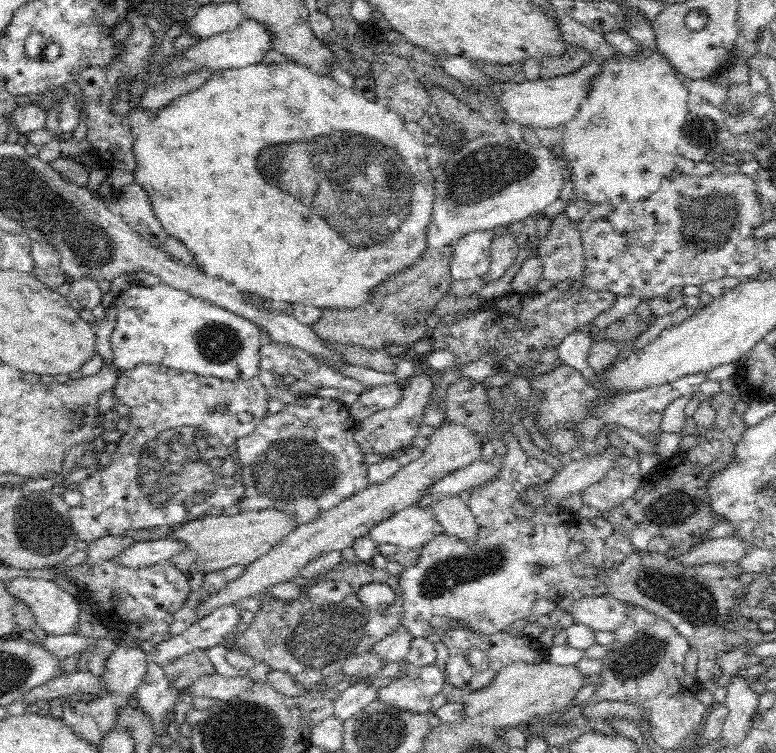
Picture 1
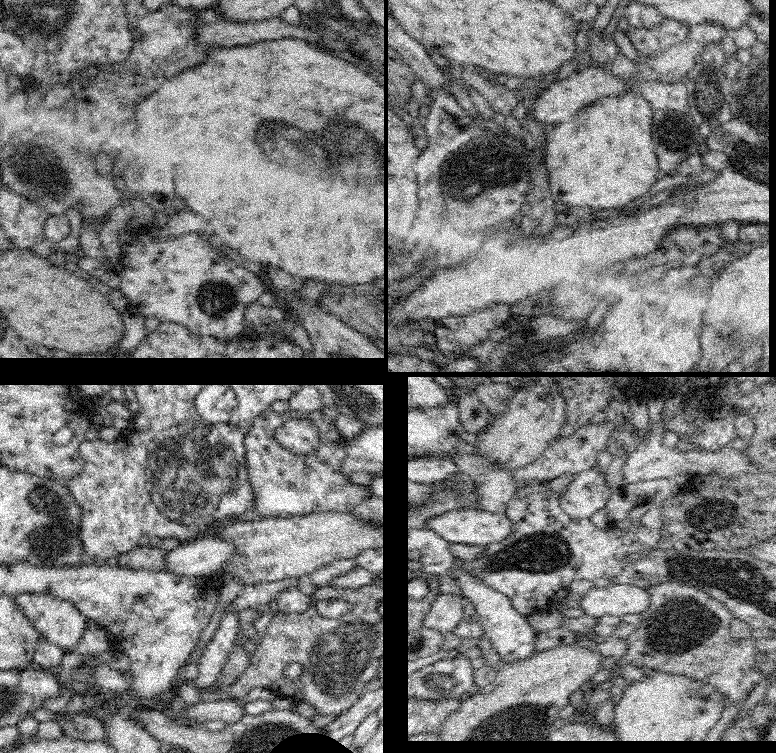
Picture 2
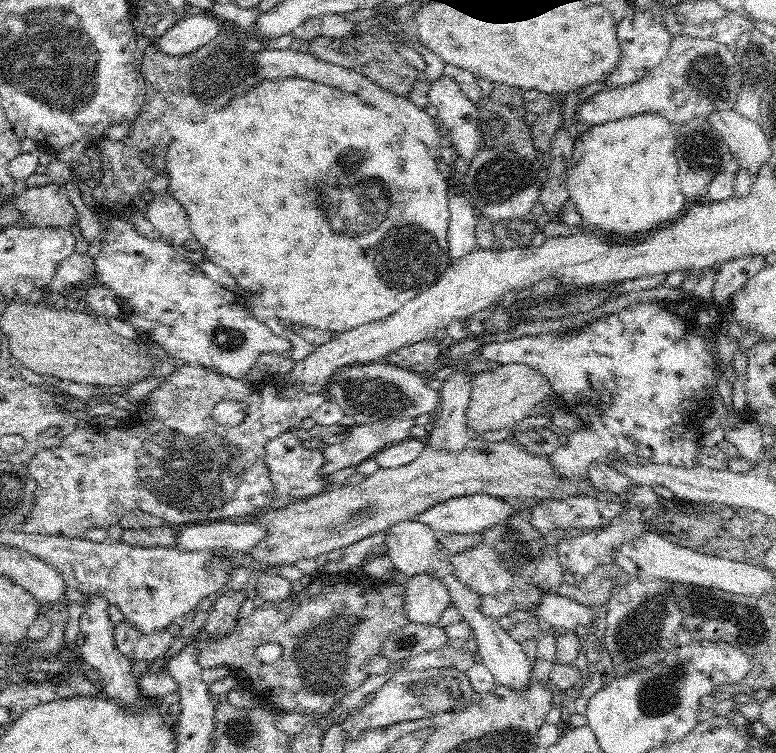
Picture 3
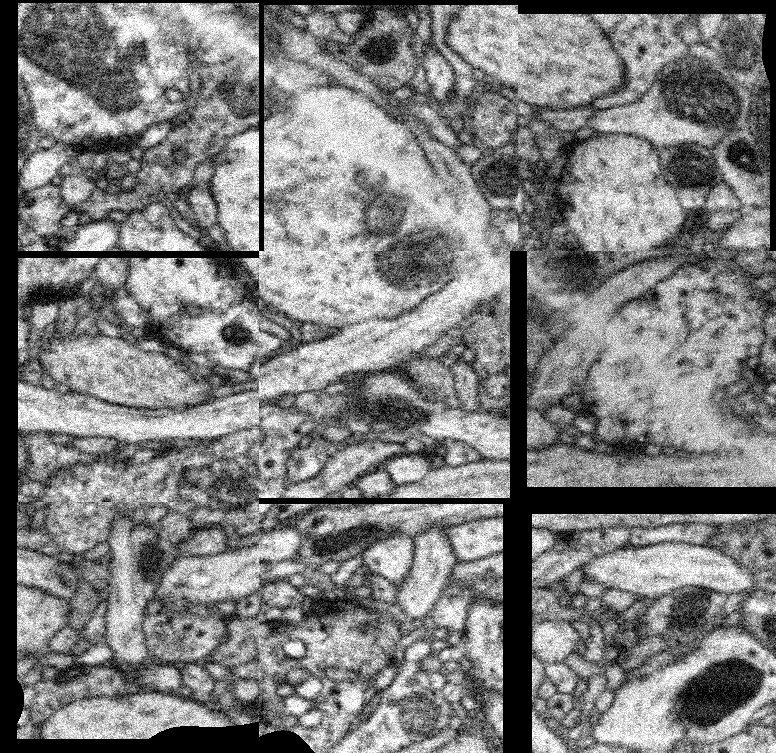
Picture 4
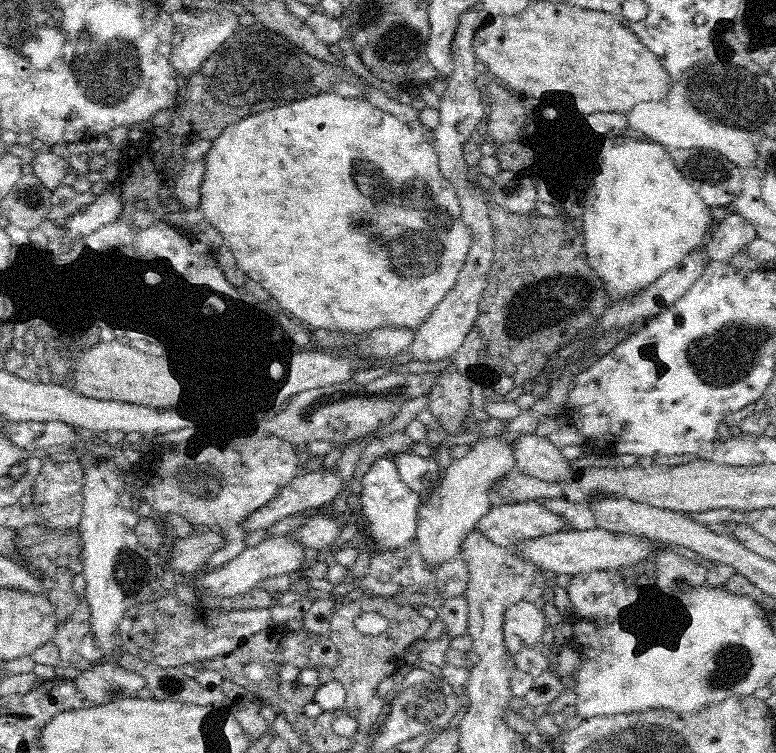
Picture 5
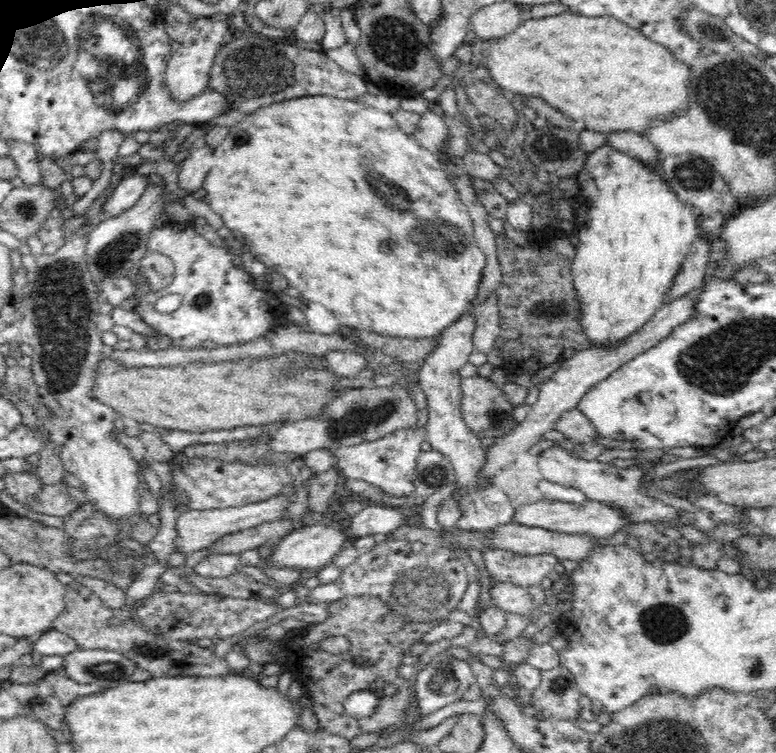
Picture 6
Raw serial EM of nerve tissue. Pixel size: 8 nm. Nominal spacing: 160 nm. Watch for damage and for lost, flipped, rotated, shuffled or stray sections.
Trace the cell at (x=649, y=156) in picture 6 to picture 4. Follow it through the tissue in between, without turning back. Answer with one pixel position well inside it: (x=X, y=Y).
(x=576, y=120)

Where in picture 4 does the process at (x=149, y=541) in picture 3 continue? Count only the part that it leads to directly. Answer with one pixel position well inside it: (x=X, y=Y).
(x=206, y=542)

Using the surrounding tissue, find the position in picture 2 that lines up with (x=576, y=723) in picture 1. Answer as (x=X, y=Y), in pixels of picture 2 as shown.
(x=618, y=692)

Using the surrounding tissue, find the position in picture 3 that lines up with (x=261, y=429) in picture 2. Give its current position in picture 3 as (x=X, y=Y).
(x=273, y=433)

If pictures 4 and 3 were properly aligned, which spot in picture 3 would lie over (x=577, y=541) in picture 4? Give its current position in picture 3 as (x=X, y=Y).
(x=559, y=515)

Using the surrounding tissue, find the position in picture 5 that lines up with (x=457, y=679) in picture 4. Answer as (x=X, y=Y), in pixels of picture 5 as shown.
(x=464, y=671)

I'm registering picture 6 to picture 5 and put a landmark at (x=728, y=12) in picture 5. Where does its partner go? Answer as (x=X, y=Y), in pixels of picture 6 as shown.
(x=724, y=5)

